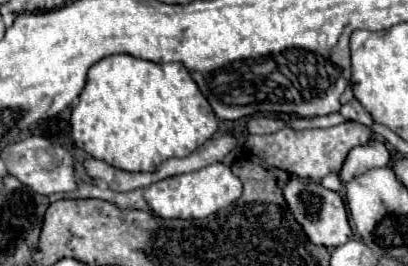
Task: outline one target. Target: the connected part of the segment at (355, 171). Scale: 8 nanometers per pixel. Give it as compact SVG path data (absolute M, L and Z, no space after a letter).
M371 140L363 146L355 146L349 150L341 170L339 170L339 178L343 182L351 182L357 176L369 172L371 168L379 168L379 166L387 166L389 164L389 150L385 148L383 142Z

